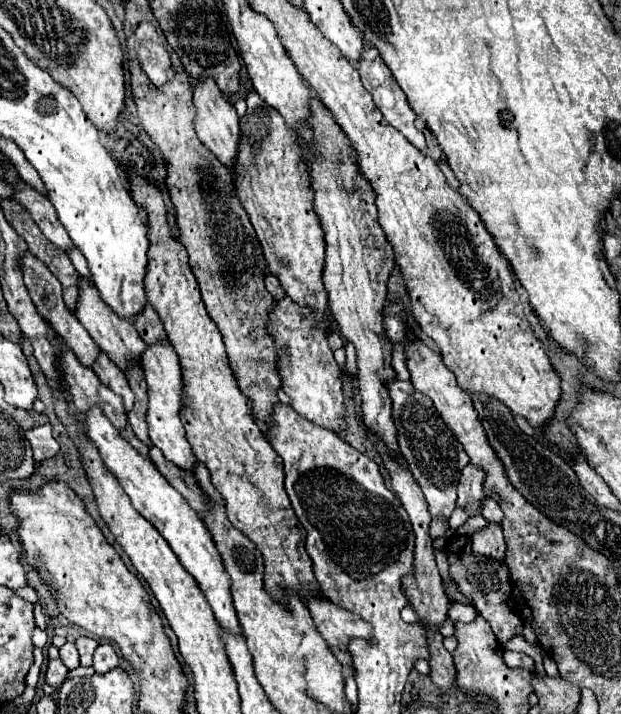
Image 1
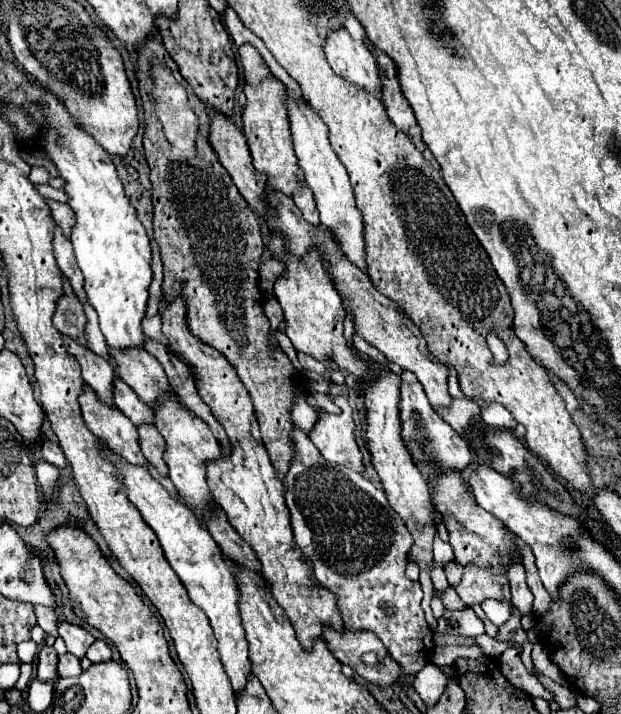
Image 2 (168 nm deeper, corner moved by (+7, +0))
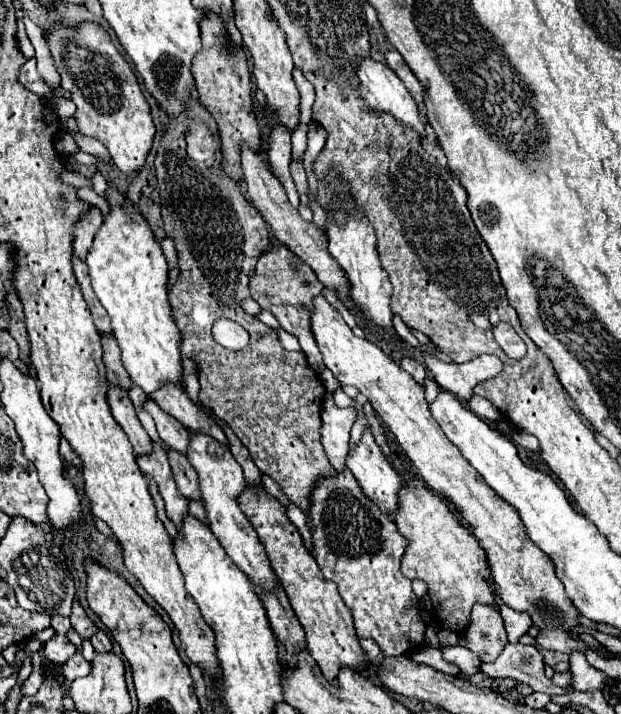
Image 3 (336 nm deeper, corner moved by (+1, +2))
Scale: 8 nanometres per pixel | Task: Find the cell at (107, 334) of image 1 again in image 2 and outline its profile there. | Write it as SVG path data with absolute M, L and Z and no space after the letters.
M111 351L113 361L117 363L117 371L121 379L137 393L137 397L155 407L161 397L173 393L169 379L161 367L161 363L143 351Z

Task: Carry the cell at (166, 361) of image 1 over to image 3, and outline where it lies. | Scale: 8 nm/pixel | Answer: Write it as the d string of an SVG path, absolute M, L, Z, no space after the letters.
M191 431L189 435L189 451L185 453L193 469L197 471L199 485L201 485L201 501L207 511L209 529L213 535L217 535L219 543L223 545L225 553L235 561L235 565L253 581L263 585L265 589L273 589L277 585L277 577L269 565L269 559L263 551L263 545L257 541L257 533L253 531L249 519L243 515L243 511L237 505L237 497L241 489L245 489L245 479L239 463L231 455L227 445L217 443L213 437L205 433Z

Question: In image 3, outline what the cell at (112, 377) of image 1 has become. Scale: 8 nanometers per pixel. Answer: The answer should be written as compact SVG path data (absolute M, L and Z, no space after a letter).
M149 399L143 403L143 409L153 417L159 437L161 437L171 449L177 449L177 451L185 453L187 443L189 443L189 429L187 429L185 425L181 425L175 417L165 415L165 413L159 409L159 405L153 403L153 401L149 401Z

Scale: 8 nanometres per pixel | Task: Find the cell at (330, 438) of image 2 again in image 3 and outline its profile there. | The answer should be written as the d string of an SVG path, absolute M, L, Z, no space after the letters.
M369 429L363 431L355 447L349 447L345 465L359 481L363 493L373 499L381 511L391 515L397 511L397 491L401 489L403 481L397 471L385 461Z

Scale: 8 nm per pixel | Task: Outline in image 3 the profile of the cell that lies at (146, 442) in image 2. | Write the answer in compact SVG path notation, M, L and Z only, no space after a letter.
M169 449L167 457L169 457L173 477L175 477L175 483L177 483L179 491L181 491L181 495L185 495L187 499L201 499L199 485L197 485L197 473L189 465L187 457L183 453L177 453L175 449Z

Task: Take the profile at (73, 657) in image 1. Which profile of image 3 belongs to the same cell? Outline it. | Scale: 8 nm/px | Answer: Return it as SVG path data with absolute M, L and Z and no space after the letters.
M75 653L75 655L61 667L61 673L63 673L63 677L65 677L67 681L73 681L73 679L77 679L77 677L83 677L83 675L87 675L89 671L91 671L91 663L85 661L81 653Z

